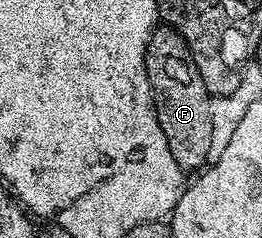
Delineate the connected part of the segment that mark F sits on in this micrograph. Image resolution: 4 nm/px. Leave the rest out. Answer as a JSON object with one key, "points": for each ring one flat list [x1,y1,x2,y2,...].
{"points":[[160,25,152,32,146,51,145,74,150,81,160,133,166,137,170,153,174,153,174,161,178,161,186,173,203,168,213,154,212,134,216,131,212,124,214,99,208,94,202,73,198,73,198,65,193,61,188,43,172,27]]}

